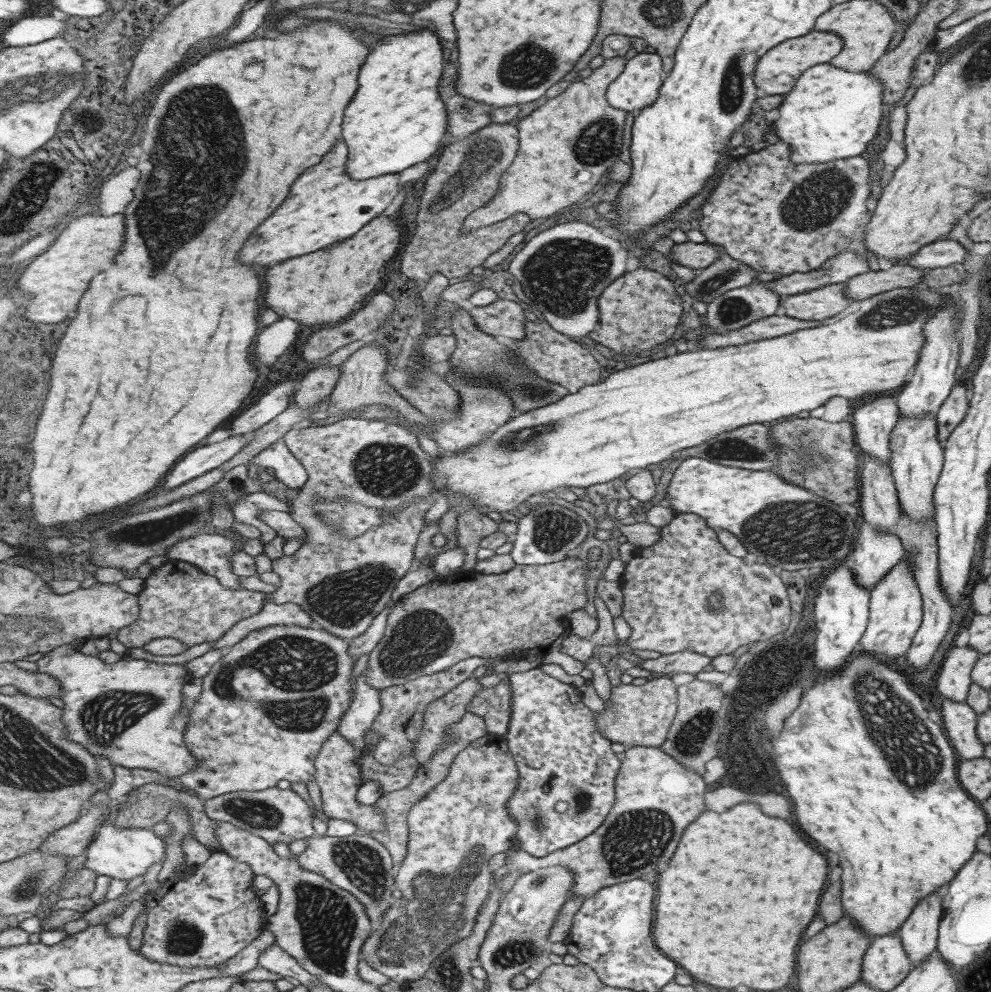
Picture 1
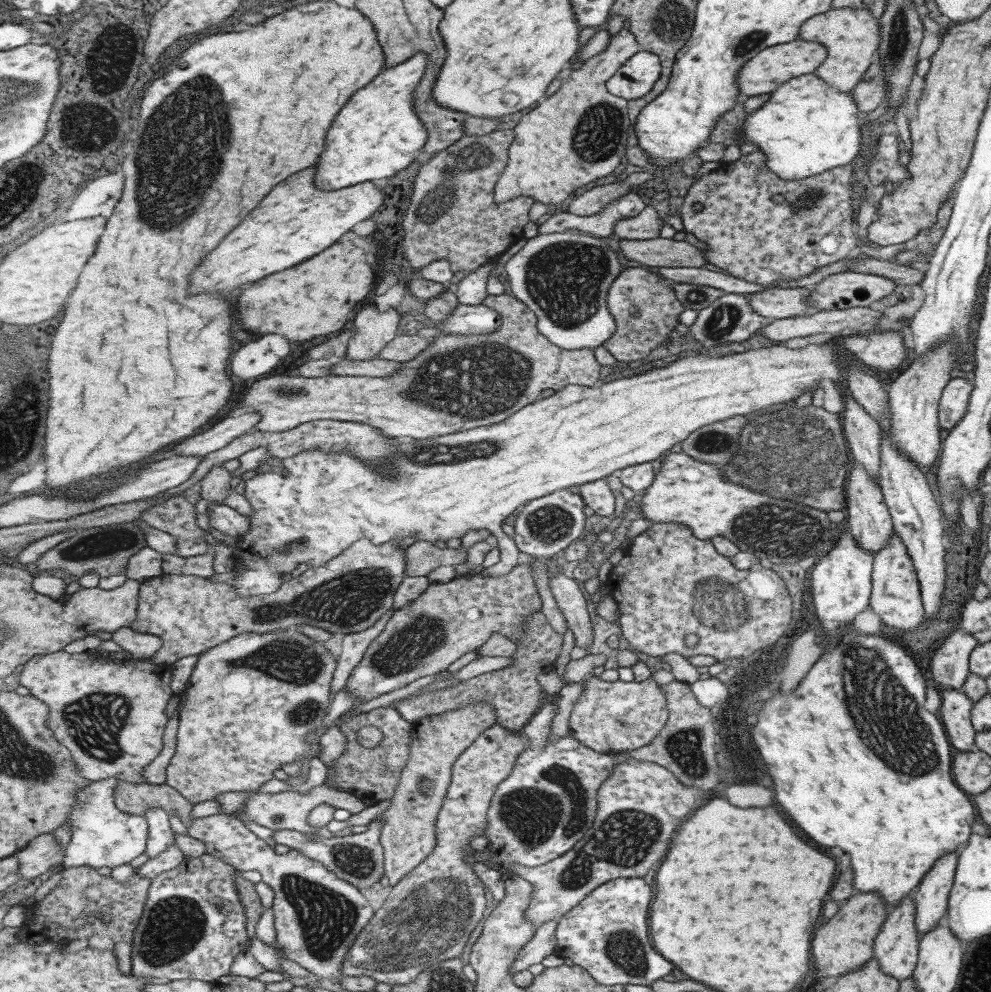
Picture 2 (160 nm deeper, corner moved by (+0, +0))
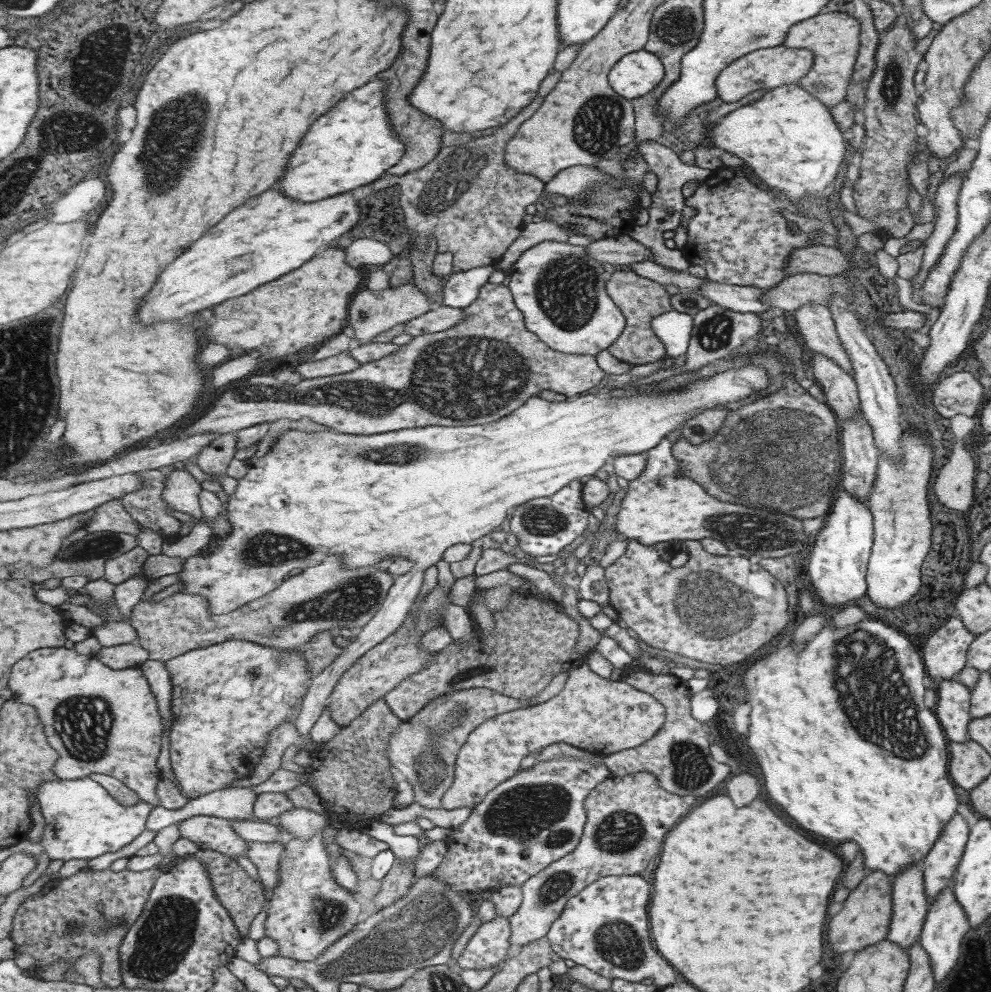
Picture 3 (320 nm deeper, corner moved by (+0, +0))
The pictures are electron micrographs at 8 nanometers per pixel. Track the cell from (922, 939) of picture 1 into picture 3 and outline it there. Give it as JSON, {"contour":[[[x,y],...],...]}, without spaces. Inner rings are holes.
{"contour":[[[955,813],[943,825],[929,852],[919,862],[928,904],[945,885],[951,884],[967,837],[965,817]]]}

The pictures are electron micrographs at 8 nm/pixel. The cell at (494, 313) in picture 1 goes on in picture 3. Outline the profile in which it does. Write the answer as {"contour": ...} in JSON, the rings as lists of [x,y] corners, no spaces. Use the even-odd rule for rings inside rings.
{"contour":[[[440,305],[419,318],[407,321],[403,327],[407,334],[417,337],[449,330],[463,322],[465,317],[463,308]]]}

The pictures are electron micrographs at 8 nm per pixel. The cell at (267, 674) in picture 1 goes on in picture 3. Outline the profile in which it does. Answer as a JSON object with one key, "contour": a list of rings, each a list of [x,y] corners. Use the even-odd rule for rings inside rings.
{"contour":[[[231,640],[189,651],[187,654],[182,654],[180,657],[168,660],[167,668],[171,673],[172,685],[174,686],[174,698],[172,705],[172,713],[174,714],[174,723],[170,732],[170,760],[172,772],[181,786],[183,793],[189,796],[189,800],[206,795],[207,793],[229,788],[234,786],[234,782],[247,778],[255,769],[259,761],[265,756],[268,746],[270,745],[271,734],[283,723],[295,721],[295,718],[300,715],[302,702],[307,692],[307,680],[315,676],[314,671],[308,668],[308,662],[304,657],[302,649],[296,650],[281,650],[280,648],[271,648],[263,646],[256,642],[248,640]]]}

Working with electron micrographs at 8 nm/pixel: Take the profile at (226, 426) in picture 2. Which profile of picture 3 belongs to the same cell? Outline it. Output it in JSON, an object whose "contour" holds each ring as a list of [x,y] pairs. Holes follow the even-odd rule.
{"contour":[[[206,432],[205,434],[194,434],[193,436],[185,436],[175,440],[165,441],[159,444],[156,448],[143,448],[124,454],[119,459],[110,459],[95,464],[85,466],[79,474],[77,474],[77,483],[87,483],[115,476],[125,475],[129,473],[141,473],[144,471],[155,471],[156,469],[169,469],[173,466],[179,466],[193,456],[199,456],[207,446],[211,446],[212,440],[219,434],[216,432]]]}

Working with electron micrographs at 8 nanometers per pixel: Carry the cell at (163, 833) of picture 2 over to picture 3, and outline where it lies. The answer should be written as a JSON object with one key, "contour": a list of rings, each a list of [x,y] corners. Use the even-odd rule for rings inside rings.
{"contour":[[[42,648],[13,665],[7,686],[16,700],[37,709],[49,744],[59,753],[54,766],[58,778],[108,774],[136,790],[141,801],[159,807],[155,788],[163,779],[157,762],[164,723],[141,667],[114,669],[96,655],[79,654],[73,648]]]}

